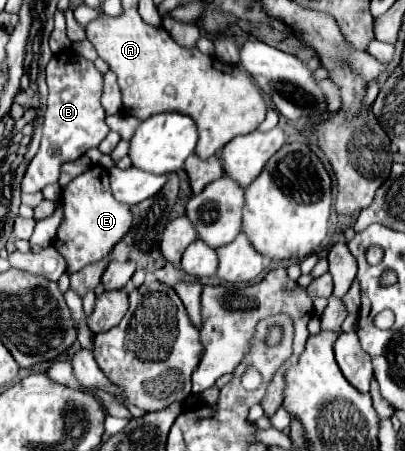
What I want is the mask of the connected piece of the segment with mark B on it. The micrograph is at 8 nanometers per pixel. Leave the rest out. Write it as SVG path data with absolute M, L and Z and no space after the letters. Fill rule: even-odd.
M71 49L53 55L53 59L47 65L47 87L49 99L43 123L43 141L23 177L23 193L37 193L45 185L57 183L59 167L65 161L75 161L87 149L99 147L99 143L109 133L109 127L105 123L105 111L99 101L103 93L103 75L95 69L91 61L85 61Z

